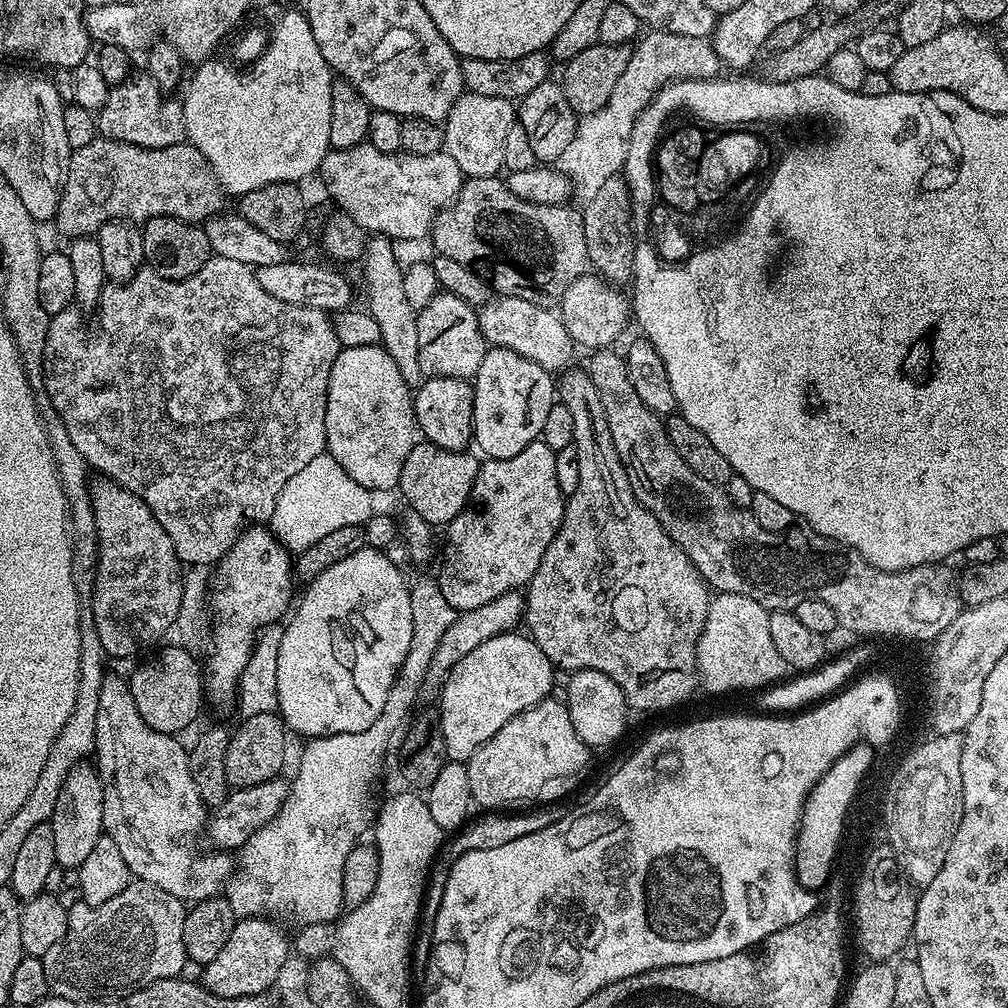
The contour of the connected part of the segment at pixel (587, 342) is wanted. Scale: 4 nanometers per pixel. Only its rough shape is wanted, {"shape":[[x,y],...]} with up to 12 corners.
{"shape":[[596,274],[558,301],[573,345],[604,350],[630,324],[630,300]]}

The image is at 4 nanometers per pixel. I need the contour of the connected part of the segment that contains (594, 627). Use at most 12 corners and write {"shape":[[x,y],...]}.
{"shape":[[583,367],[578,486],[527,635],[629,709],[698,688],[710,589],[638,502]]}

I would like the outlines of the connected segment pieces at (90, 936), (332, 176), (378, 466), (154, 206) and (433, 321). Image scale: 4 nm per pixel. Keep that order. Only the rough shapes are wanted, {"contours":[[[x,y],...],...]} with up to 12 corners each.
{"contours":[[[138,879],[68,908],[49,993],[105,1000],[179,976],[185,901]],[[367,142],[320,163],[336,208],[374,234],[384,196],[410,184],[459,192],[466,179],[443,150],[419,156]],[[383,345],[331,367],[327,453],[379,494],[420,442]],[[97,138],[66,164],[54,221],[207,222],[226,193],[193,144]],[[440,290],[416,313],[421,377],[471,381],[490,347],[477,309]]]}

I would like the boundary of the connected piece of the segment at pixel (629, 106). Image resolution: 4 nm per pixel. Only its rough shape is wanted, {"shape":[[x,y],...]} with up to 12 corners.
{"shape":[[639,37],[606,111],[621,126],[667,84],[715,80],[711,39]]}

